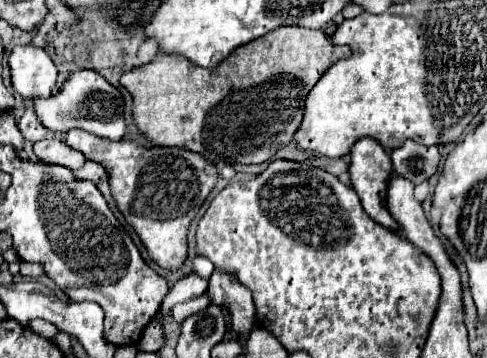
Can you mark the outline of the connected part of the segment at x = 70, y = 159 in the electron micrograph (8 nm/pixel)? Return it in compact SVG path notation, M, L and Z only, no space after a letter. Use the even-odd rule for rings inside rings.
M45 138L39 140L33 146L37 158L45 164L59 164L65 166L69 170L79 170L85 162L85 156L79 154L79 150L73 150L71 146L67 146L63 140L57 138Z

